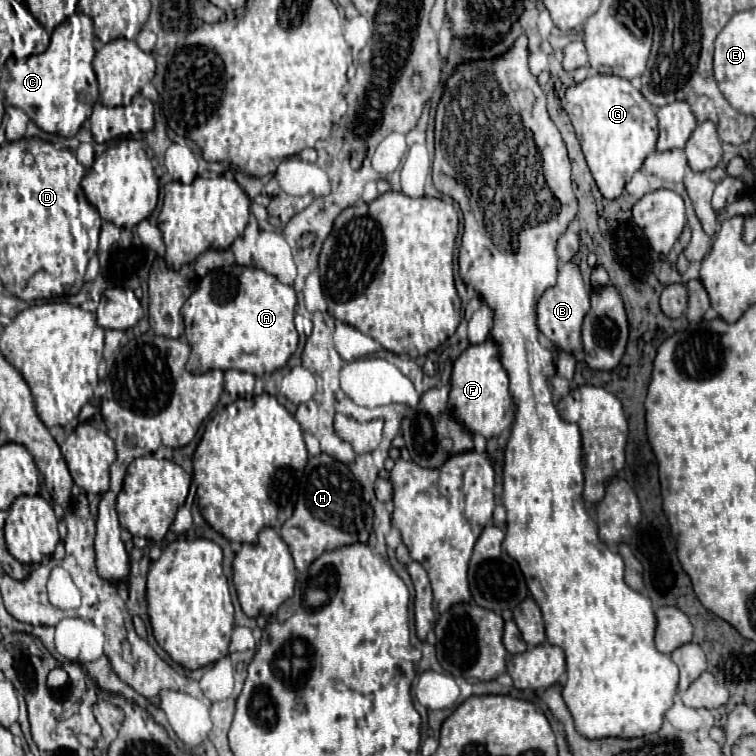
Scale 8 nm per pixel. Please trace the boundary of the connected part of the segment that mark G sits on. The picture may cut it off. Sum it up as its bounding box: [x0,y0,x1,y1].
[565,74,657,200]

